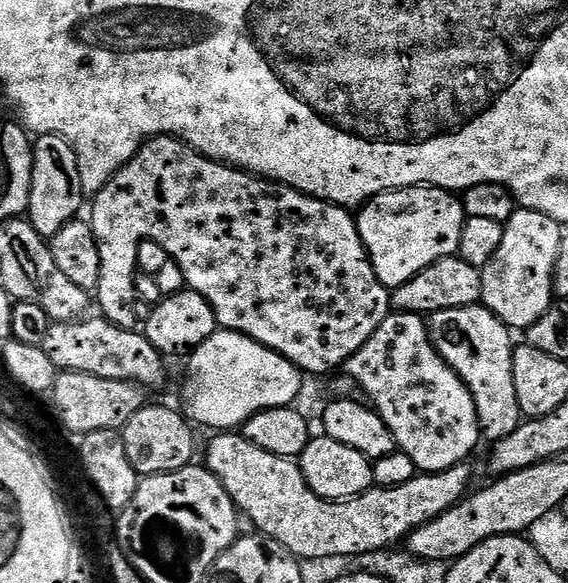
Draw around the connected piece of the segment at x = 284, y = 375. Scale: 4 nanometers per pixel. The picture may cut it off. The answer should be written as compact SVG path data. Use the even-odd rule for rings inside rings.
M219 329L199 348L188 356L189 363L181 391L181 411L186 420L209 427L211 431L233 431L244 426L245 421L261 410L286 408L292 406L301 389L303 372L290 363L281 353L259 344L236 330Z

